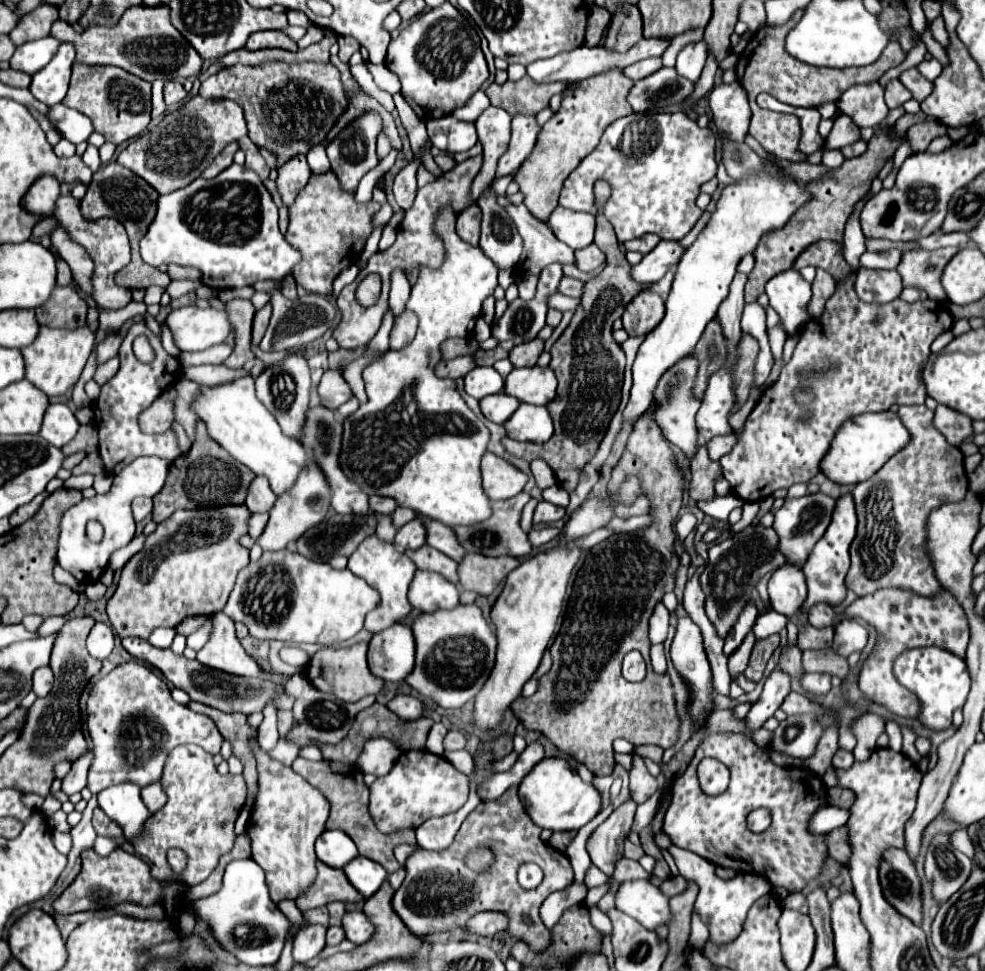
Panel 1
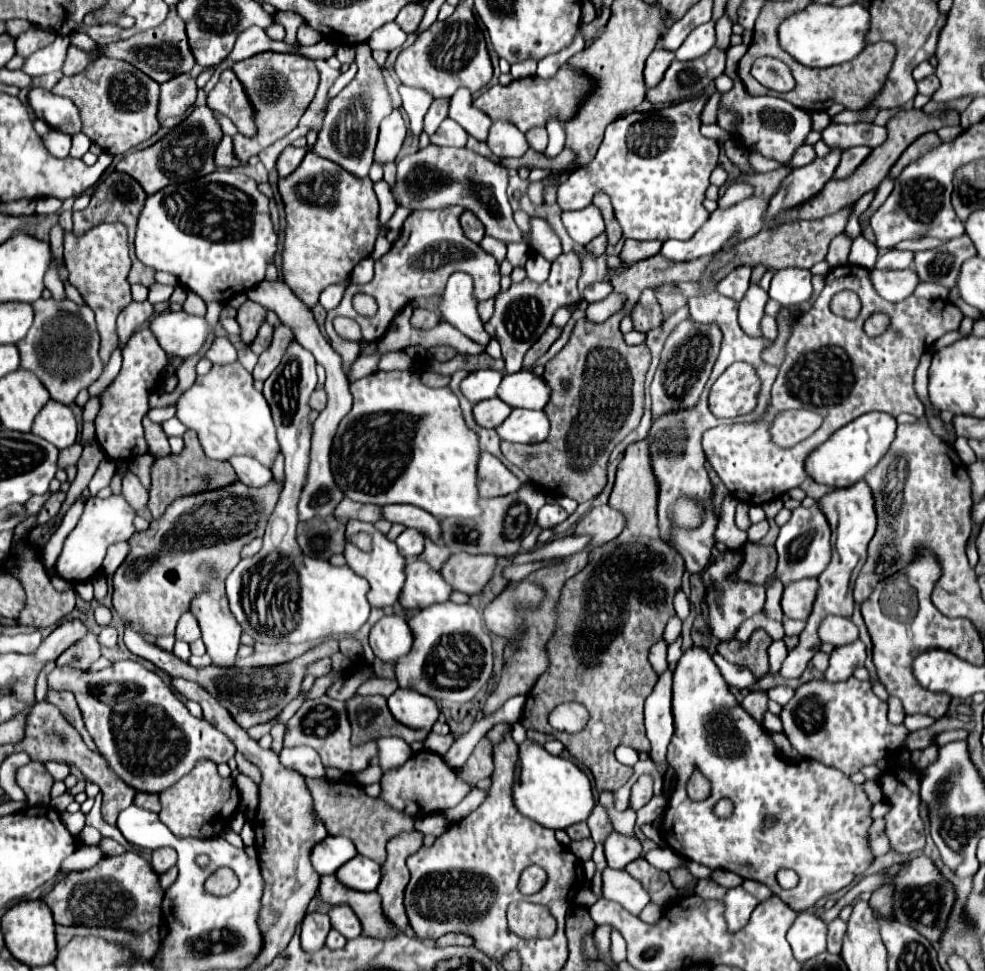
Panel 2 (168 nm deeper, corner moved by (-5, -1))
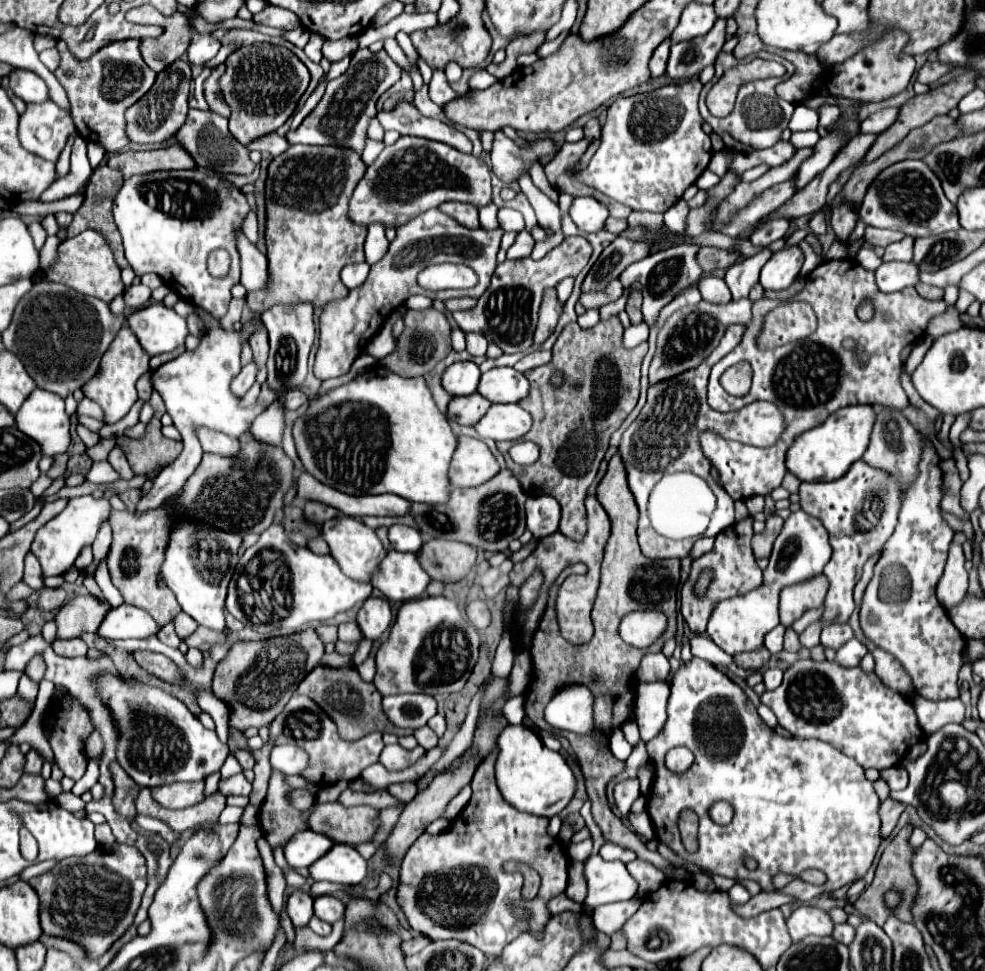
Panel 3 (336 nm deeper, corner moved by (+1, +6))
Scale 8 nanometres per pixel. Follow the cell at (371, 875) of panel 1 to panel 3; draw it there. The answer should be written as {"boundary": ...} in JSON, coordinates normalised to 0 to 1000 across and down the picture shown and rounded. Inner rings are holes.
{"boundary":[[[340,868],[318,893],[314,893],[314,901],[318,907],[362,911],[373,901],[373,887],[358,872]]]}

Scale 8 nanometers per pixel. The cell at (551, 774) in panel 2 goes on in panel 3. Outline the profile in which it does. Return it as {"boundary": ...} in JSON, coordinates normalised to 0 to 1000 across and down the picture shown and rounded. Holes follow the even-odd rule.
{"boundary":[[[515,747],[505,761],[505,786],[503,802],[509,819],[527,835],[547,841],[561,841],[576,831],[584,819],[584,800],[574,782],[549,767],[549,761],[533,747]]]}

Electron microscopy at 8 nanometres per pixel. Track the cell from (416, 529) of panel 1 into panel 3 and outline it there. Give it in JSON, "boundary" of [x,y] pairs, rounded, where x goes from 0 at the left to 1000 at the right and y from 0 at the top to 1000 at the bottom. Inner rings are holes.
{"boundary":[[[397,541],[395,559],[401,567],[415,567],[415,570],[423,570],[429,561],[425,547],[421,543],[413,543],[413,541]]]}

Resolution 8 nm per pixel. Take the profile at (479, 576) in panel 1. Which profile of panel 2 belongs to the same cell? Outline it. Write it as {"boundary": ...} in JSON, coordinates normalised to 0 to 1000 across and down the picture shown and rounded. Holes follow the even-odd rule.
{"boundary":[[[474,568],[460,571],[448,585],[448,593],[460,608],[472,612],[486,612],[501,595],[505,575],[503,573],[480,573]]]}

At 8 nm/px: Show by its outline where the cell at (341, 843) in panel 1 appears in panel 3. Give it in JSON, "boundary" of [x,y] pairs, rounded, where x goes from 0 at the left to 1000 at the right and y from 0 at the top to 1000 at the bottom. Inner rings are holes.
{"boundary":[[[310,854],[310,856],[304,856],[302,860],[297,860],[297,864],[293,864],[293,868],[289,868],[287,878],[289,878],[291,889],[297,895],[306,895],[306,893],[314,893],[316,889],[320,889],[336,872],[338,872],[338,866],[334,862],[320,858],[316,854]]]}

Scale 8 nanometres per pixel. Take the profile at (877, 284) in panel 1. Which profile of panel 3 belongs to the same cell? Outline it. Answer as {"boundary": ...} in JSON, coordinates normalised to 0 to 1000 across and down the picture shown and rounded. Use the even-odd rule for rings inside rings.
{"boundary":[[[905,269],[896,271],[890,279],[890,294],[896,302],[915,300],[919,296],[929,296],[933,291],[933,275],[929,271]]]}

